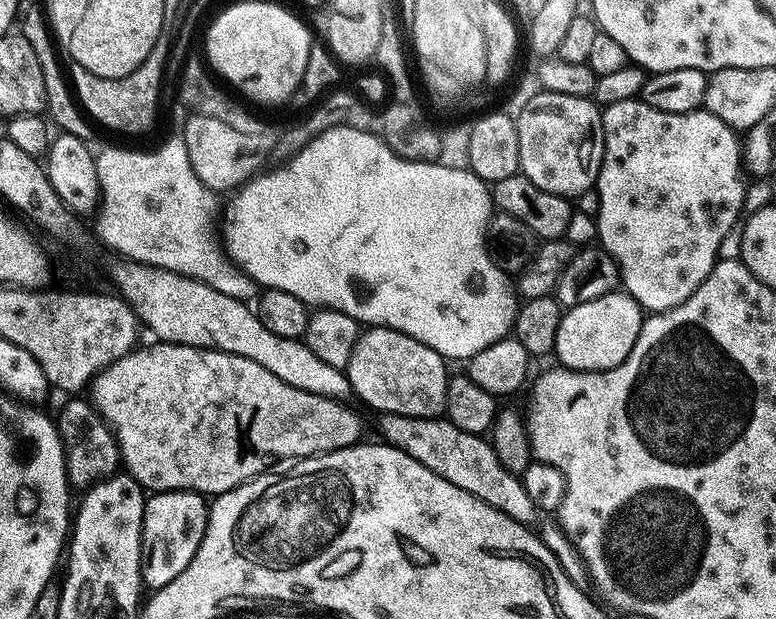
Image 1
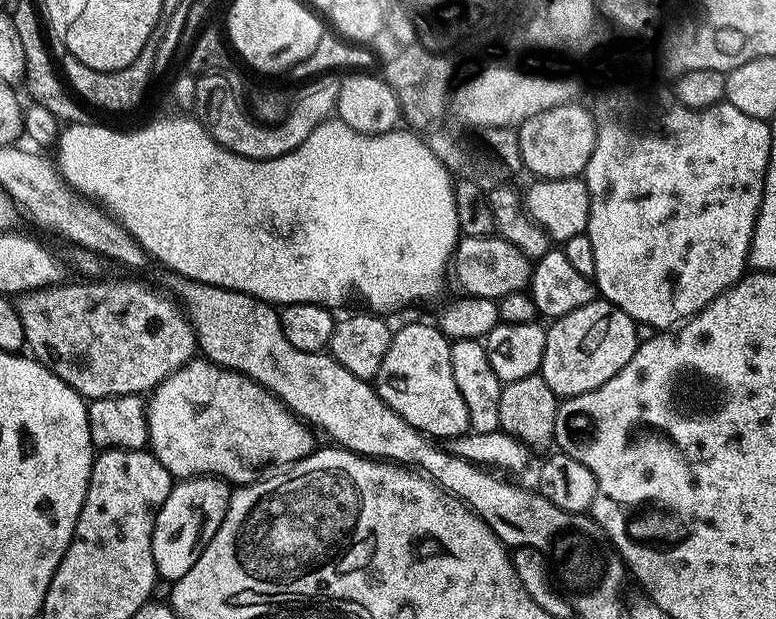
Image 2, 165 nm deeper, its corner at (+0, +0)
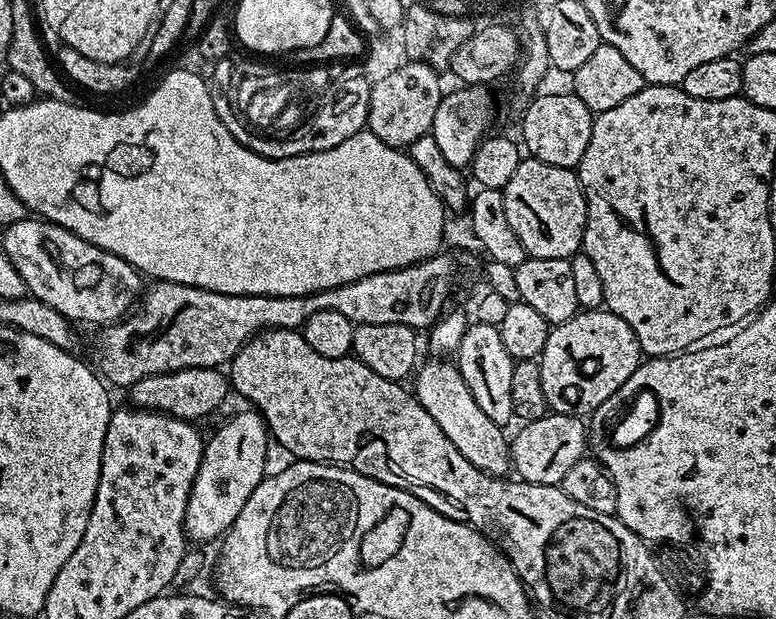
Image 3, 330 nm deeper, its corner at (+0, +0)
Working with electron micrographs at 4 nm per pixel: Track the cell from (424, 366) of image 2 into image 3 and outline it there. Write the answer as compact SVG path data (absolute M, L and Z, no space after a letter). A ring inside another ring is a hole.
M444 358L429 360L429 364L419 365L414 376L416 401L428 411L434 422L438 422L438 426L442 426L442 434L446 434L446 438L450 438L450 442L458 446L458 454L462 454L466 462L478 466L478 470L491 476L507 477L512 468L512 454L509 437L507 435L504 437L505 429L490 422L490 418L482 414L478 402L474 402L474 394L470 394L455 363Z

